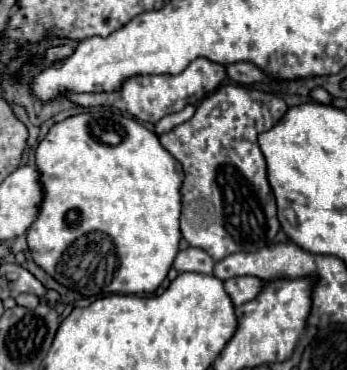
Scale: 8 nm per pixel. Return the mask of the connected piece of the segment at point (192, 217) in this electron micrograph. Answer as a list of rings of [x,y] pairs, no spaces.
[[[221,85],[207,99],[203,99],[203,103],[197,107],[195,115],[189,121],[159,135],[161,145],[183,165],[185,171],[185,181],[181,189],[181,233],[191,247],[207,251],[213,257],[213,261],[221,261],[237,251],[249,251],[251,241],[253,249],[271,245],[273,237],[279,231],[277,203],[267,179],[267,163],[259,149],[257,137],[269,131],[273,125],[277,125],[287,113],[287,109],[289,105],[277,95],[263,93],[257,89],[245,89],[241,85]]]

